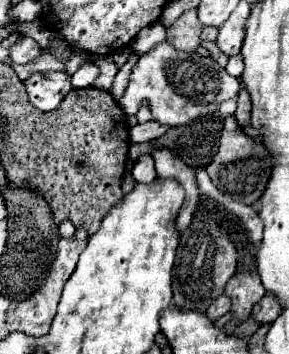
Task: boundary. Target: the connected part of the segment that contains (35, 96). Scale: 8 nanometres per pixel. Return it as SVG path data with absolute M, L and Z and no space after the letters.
M65 71L35 73L25 81L29 101L41 111L53 111L61 105L65 95L73 89L71 77Z

